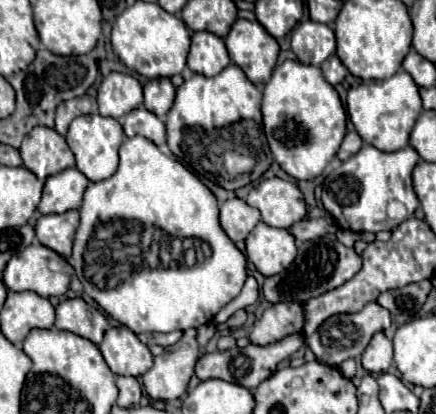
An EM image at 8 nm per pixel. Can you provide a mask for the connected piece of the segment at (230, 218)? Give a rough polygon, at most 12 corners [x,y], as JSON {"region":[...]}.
{"region":[[241,198],[221,204],[221,226],[243,242],[259,220],[257,208]]}

